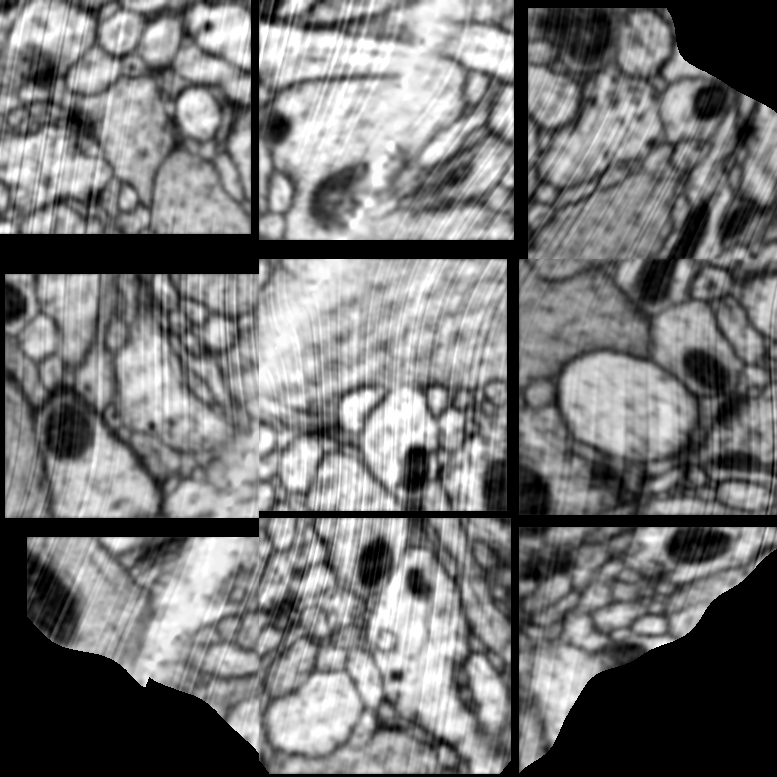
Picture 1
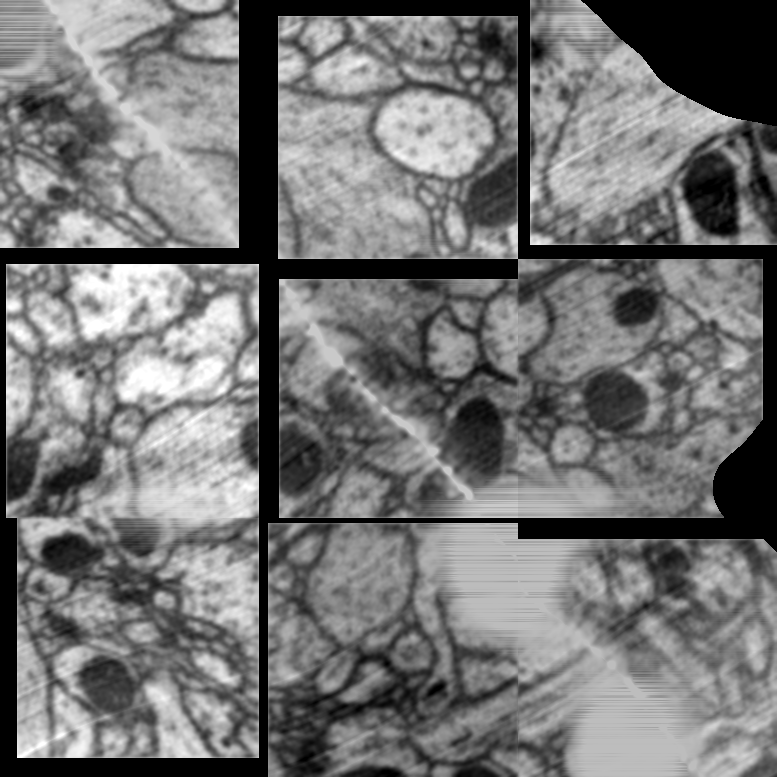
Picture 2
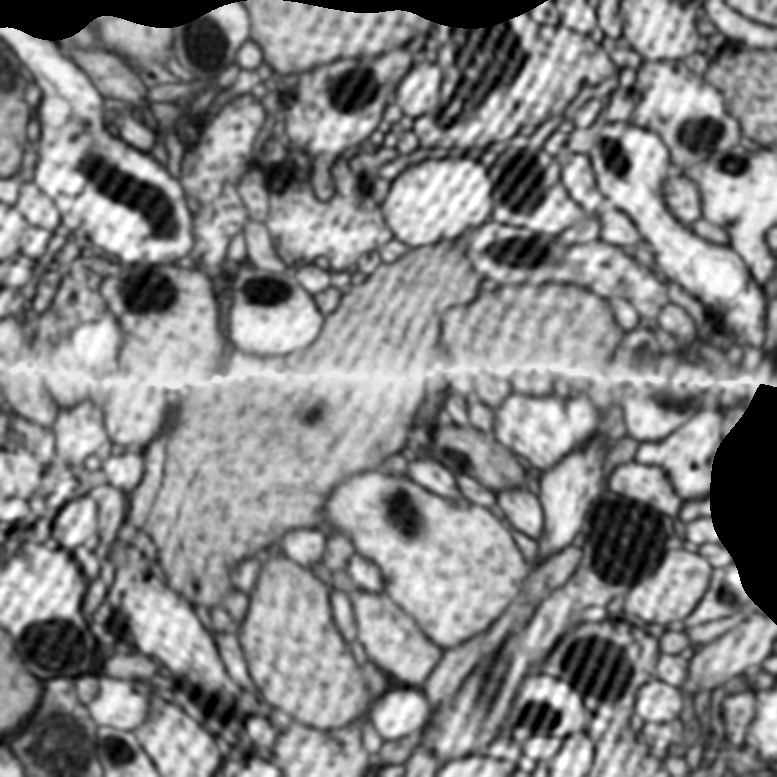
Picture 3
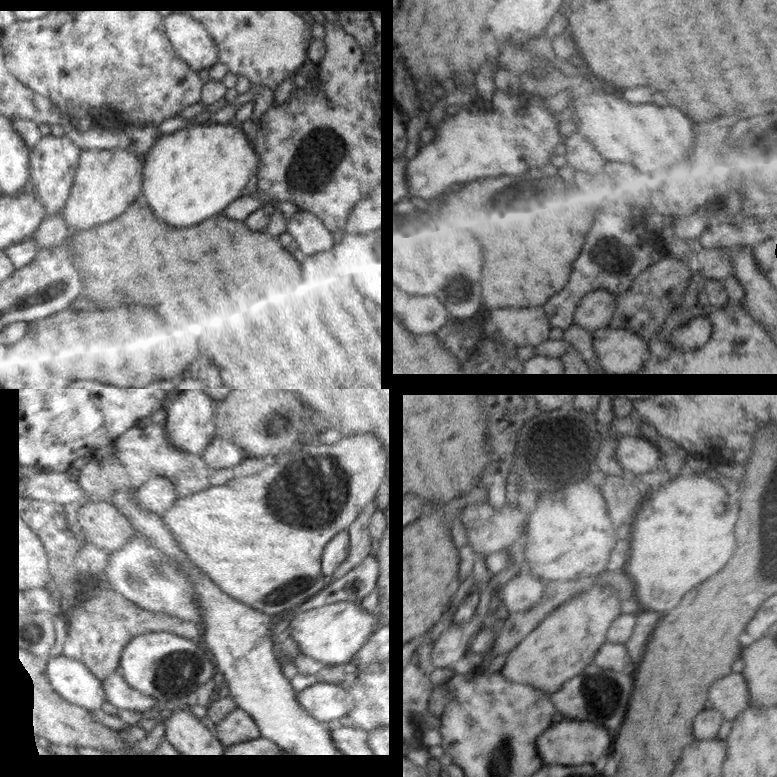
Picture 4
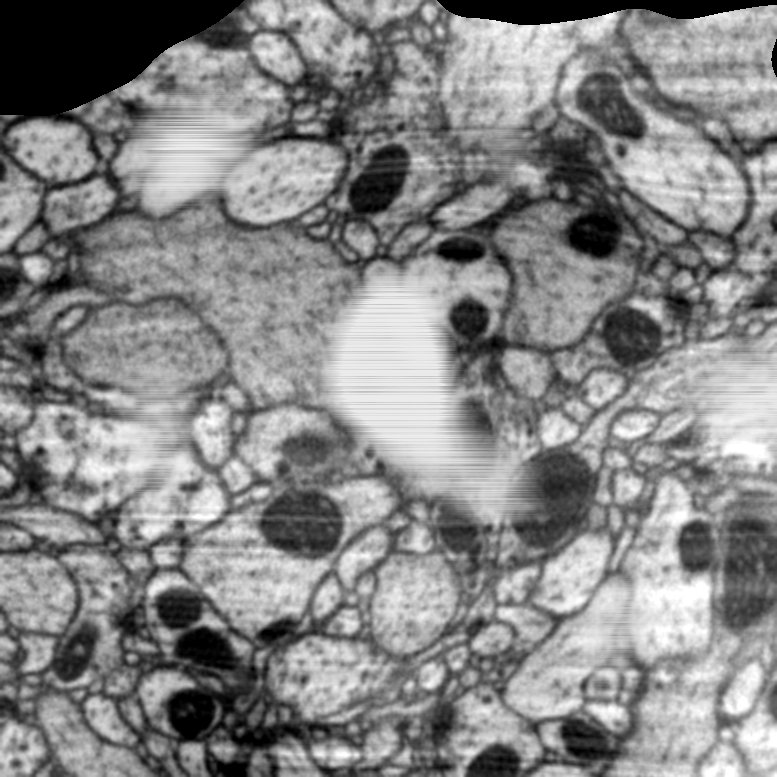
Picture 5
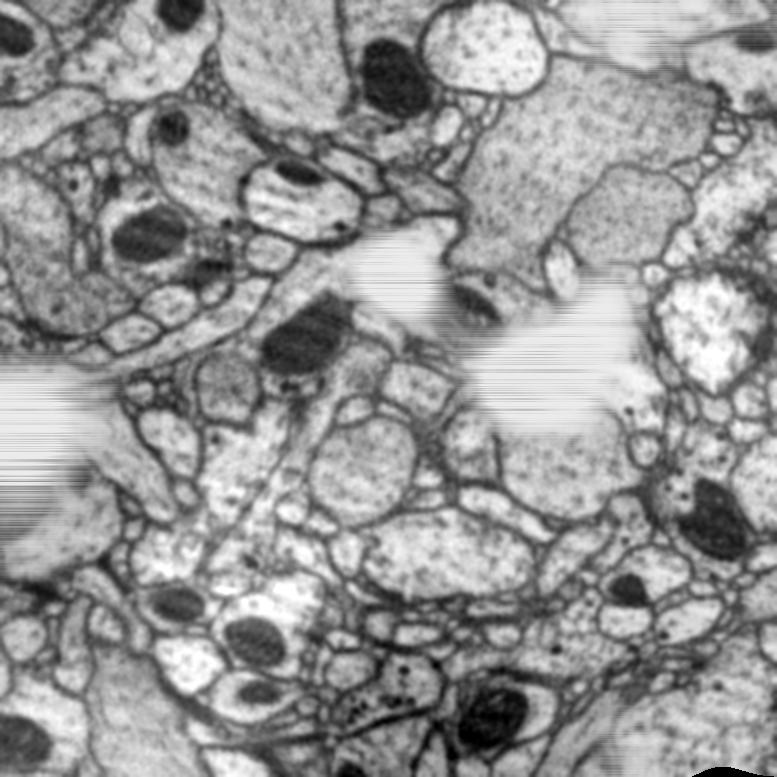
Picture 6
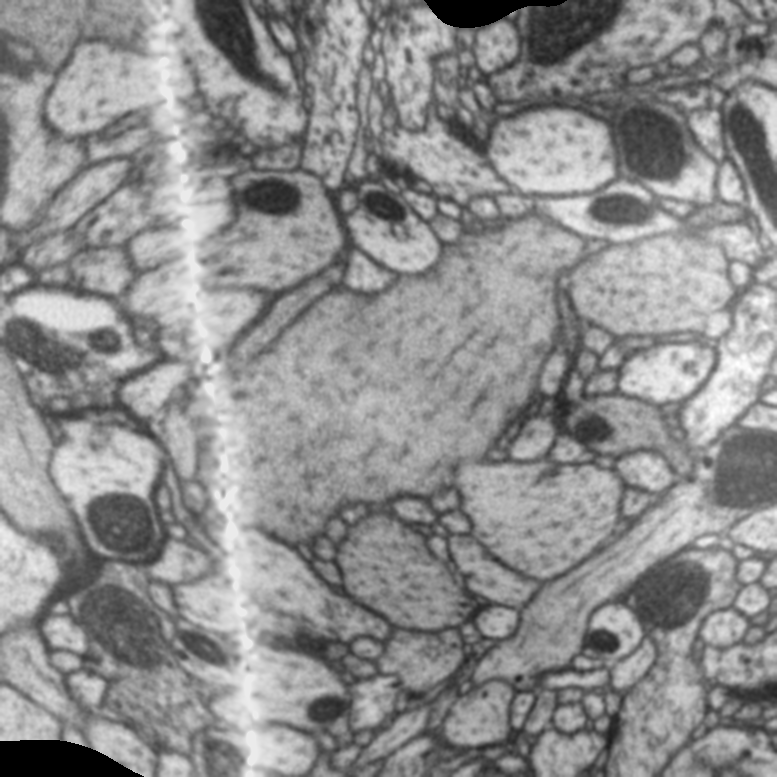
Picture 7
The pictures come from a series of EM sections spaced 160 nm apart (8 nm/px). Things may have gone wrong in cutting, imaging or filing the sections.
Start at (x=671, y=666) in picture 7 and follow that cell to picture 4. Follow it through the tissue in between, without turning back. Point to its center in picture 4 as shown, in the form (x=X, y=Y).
(x=106, y=621)

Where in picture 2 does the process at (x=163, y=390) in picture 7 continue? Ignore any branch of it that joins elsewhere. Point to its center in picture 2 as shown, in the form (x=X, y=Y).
(x=588, y=575)

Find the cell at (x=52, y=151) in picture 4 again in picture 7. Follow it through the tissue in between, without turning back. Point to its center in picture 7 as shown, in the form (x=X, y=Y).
(x=706, y=123)

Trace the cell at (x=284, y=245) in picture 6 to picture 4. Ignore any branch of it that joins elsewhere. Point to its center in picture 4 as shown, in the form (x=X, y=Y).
(x=524, y=327)

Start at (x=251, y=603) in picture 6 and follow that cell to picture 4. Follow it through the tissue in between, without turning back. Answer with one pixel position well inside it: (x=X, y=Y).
(x=492, y=729)

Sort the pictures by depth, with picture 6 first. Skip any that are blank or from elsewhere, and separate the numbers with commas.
6, 2, 5, 4, 1, 3, 7

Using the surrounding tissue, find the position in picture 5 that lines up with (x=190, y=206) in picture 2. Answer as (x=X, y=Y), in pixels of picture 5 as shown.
(x=132, y=360)

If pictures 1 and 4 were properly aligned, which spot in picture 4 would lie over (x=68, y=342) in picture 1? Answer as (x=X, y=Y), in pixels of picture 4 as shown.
(x=583, y=633)

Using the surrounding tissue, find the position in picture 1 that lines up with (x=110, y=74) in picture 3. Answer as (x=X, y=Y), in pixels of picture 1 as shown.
(x=529, y=727)

